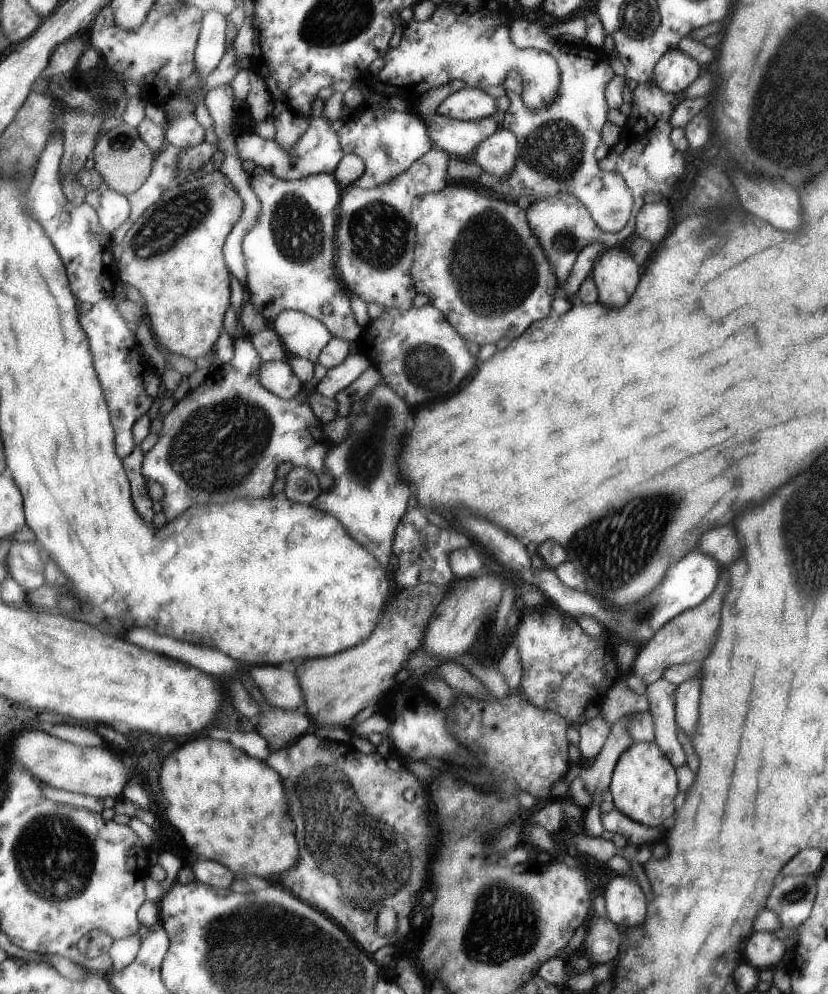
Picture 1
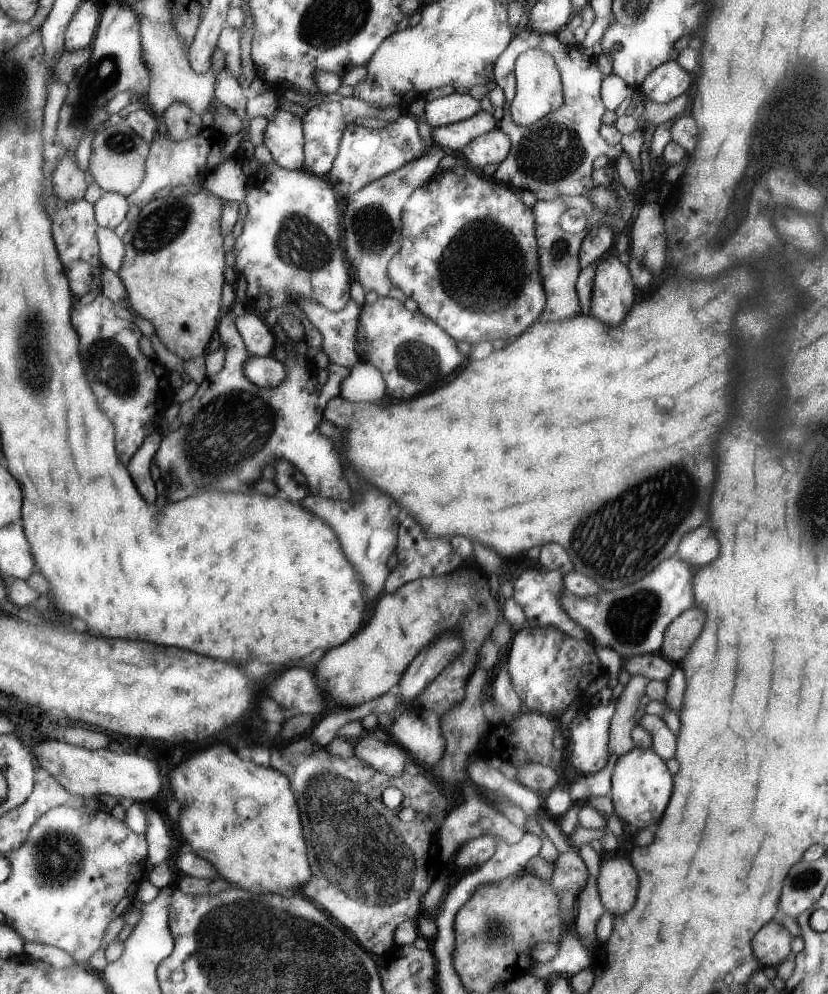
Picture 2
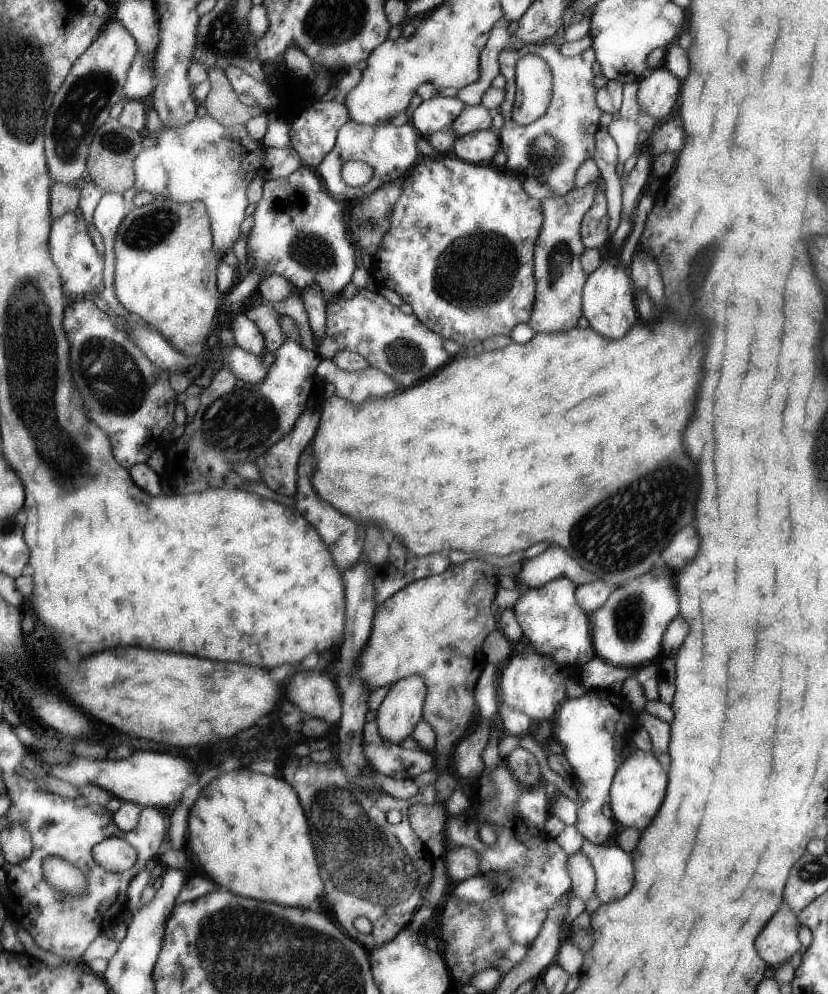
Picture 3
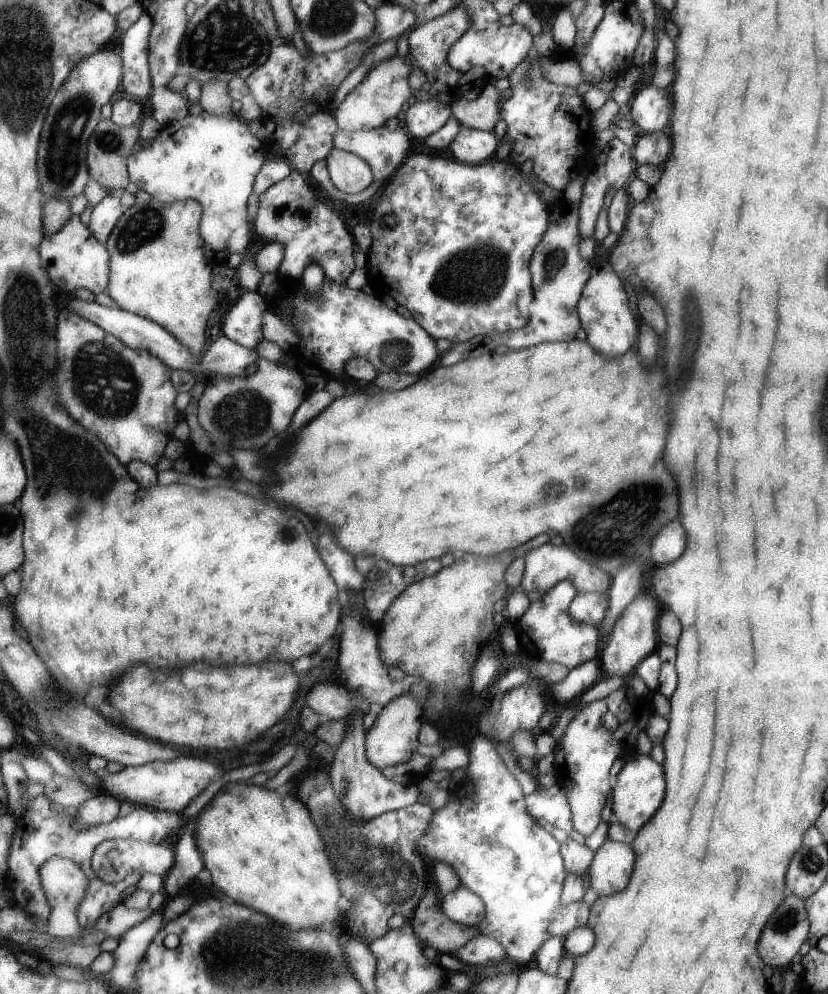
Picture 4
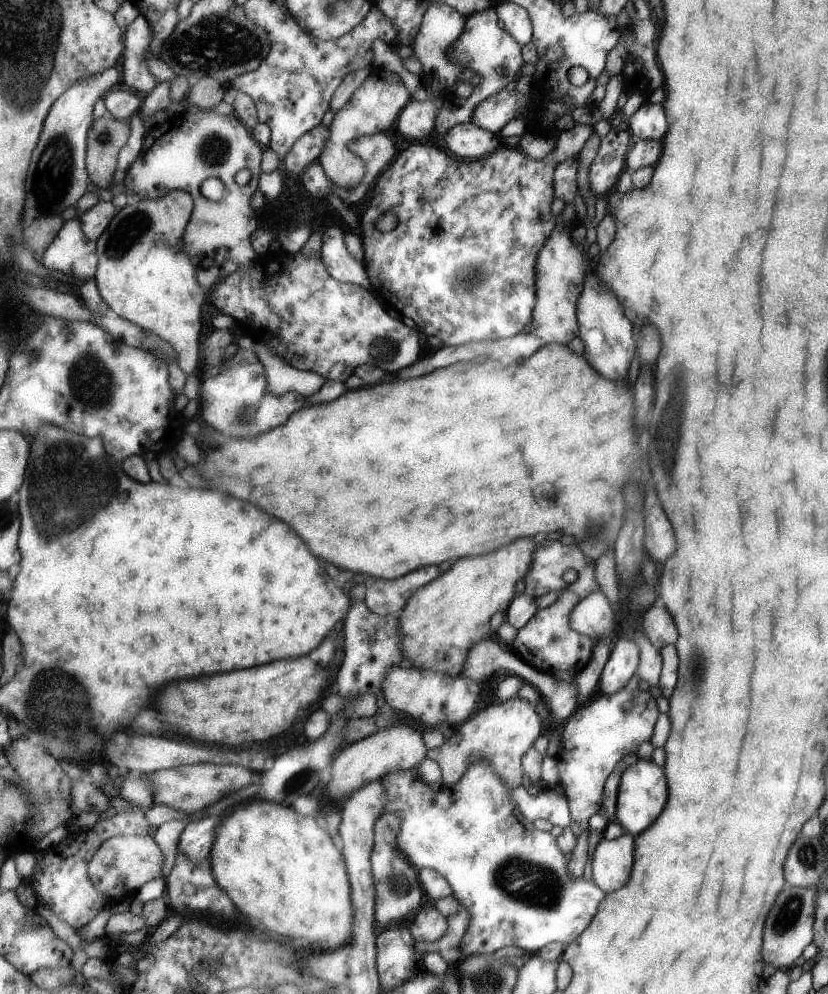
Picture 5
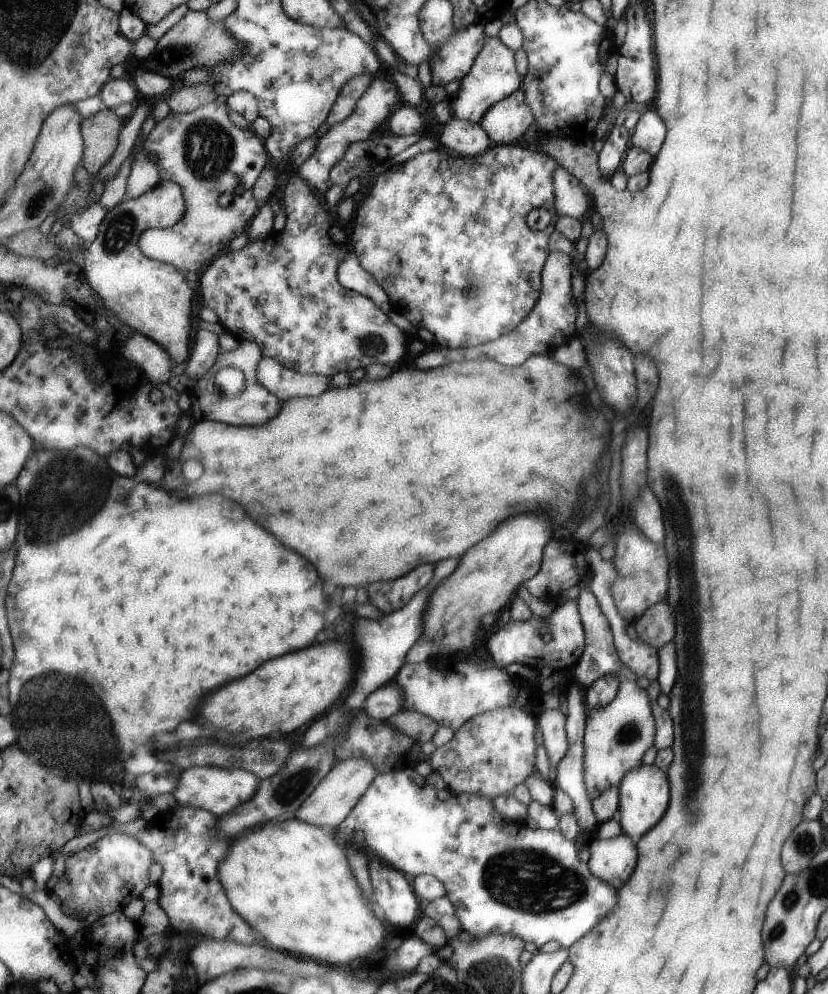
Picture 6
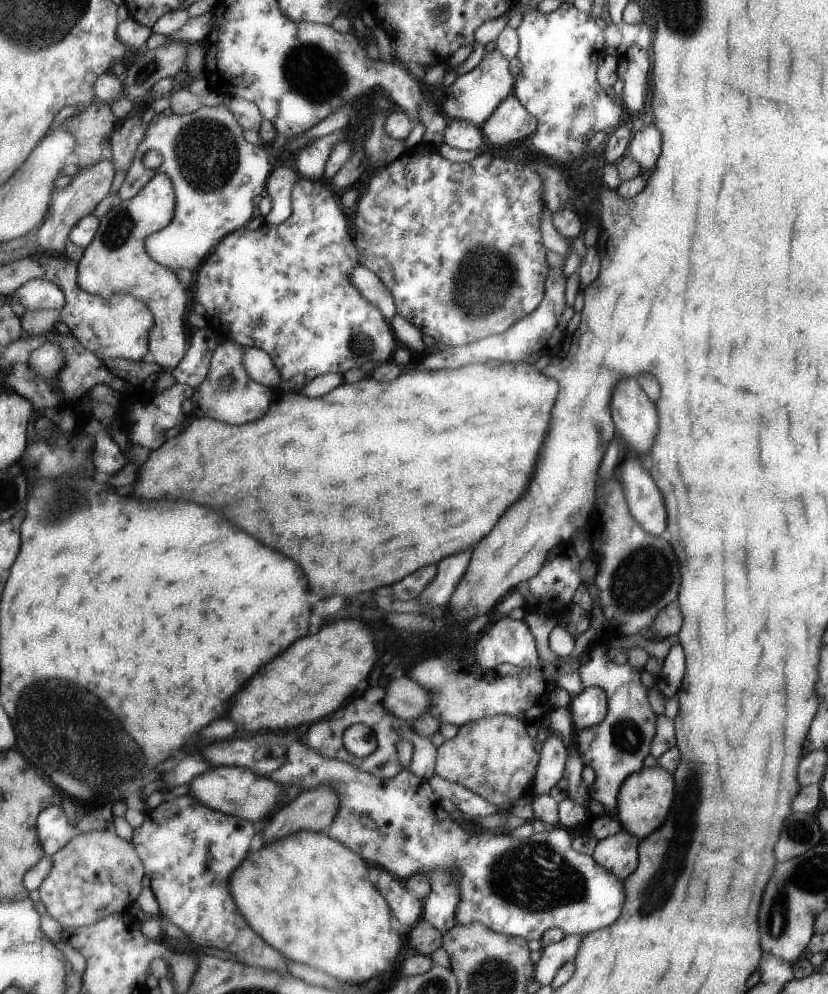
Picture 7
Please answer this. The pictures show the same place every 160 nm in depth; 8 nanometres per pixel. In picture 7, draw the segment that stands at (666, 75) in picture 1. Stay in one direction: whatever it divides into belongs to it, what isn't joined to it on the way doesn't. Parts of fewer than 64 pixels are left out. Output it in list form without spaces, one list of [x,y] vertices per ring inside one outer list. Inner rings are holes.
[[[652,122],[632,133],[626,154],[637,162],[645,177],[660,157],[661,141],[660,131]]]

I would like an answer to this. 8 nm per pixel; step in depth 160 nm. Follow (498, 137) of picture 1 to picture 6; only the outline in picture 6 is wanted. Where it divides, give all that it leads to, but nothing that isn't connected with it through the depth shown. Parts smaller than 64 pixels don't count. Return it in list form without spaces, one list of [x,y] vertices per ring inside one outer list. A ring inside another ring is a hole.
[[[449,119],[437,142],[444,150],[465,157],[475,157],[492,144],[482,126],[463,119]]]

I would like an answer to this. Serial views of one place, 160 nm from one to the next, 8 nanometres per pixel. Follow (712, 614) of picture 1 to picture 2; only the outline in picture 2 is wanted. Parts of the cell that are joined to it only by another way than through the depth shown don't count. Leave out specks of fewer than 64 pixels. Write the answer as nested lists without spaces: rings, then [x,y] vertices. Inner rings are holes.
[[[695,606],[681,612],[663,632],[658,653],[673,664],[678,664],[687,654],[693,640],[699,636],[703,622],[705,622],[705,614]],[[630,676],[620,696],[616,698],[615,710],[609,724],[609,753],[618,757],[629,753],[635,747],[631,733],[636,726],[635,712],[639,699],[645,695],[645,684],[648,680],[643,676]]]

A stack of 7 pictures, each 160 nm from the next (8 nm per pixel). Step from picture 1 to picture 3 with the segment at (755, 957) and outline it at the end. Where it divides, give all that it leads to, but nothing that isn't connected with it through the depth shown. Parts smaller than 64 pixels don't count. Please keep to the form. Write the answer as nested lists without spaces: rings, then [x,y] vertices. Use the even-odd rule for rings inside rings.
[[[785,905],[777,910],[777,914],[773,914],[773,922],[761,930],[761,938],[757,938],[757,954],[769,962],[770,968],[784,965],[791,959],[793,952],[801,948],[799,926],[797,913]]]

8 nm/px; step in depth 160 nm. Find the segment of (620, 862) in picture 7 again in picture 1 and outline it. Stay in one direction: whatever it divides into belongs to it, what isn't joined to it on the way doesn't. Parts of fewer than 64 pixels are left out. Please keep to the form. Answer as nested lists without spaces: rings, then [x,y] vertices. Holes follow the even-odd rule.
[[[611,877],[603,891],[605,914],[617,926],[631,928],[645,918],[645,896],[641,888],[625,878]]]

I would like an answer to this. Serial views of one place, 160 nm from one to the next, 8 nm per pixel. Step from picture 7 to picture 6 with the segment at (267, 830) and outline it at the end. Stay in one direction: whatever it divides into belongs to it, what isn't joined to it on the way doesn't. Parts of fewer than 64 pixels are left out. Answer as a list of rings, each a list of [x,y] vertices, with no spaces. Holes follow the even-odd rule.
[[[353,757],[337,762],[331,769],[331,772],[328,772],[327,776],[317,785],[315,792],[302,802],[302,805],[295,812],[295,819],[318,827],[324,827],[334,832],[352,813],[355,805],[365,792],[369,790],[379,773],[381,772],[378,770],[378,766],[367,757]]]

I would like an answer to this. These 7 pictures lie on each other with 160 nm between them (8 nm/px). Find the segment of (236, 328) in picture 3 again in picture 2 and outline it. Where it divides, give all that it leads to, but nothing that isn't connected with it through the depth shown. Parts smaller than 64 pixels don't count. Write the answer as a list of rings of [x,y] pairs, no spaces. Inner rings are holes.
[[[248,311],[237,318],[237,328],[245,338],[250,357],[267,357],[273,354],[276,347],[275,334],[262,319],[260,313]]]

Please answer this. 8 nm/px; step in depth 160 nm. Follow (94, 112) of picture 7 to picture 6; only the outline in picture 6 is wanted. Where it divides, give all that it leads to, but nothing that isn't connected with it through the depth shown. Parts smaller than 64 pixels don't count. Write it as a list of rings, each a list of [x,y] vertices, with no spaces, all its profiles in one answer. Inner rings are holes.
[[[109,107],[84,118],[82,133],[86,147],[82,166],[89,174],[97,175],[116,153],[125,121]]]

